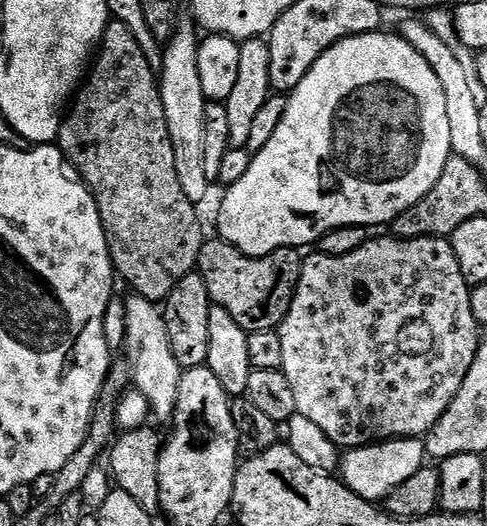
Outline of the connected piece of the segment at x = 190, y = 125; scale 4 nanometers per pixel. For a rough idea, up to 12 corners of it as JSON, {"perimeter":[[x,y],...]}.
{"perimeter":[[192,21],[163,46],[159,89],[183,192],[209,190]]}

